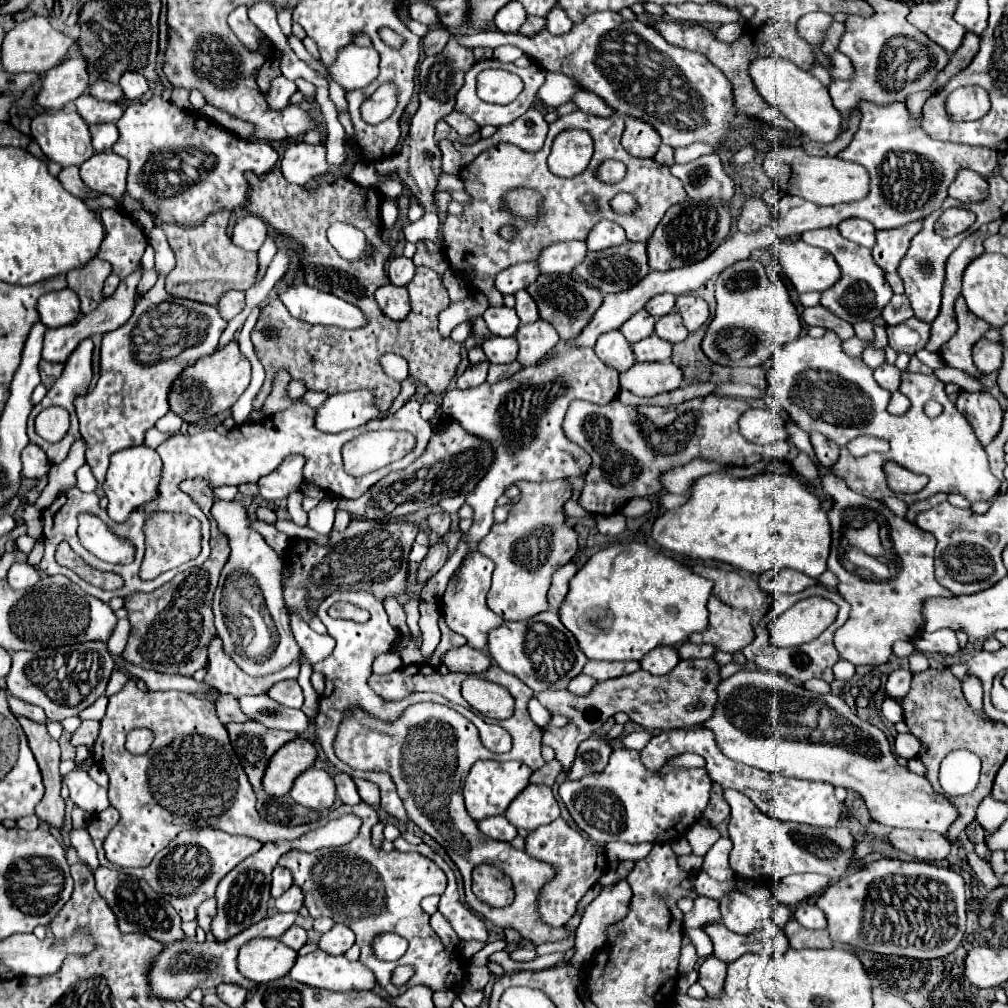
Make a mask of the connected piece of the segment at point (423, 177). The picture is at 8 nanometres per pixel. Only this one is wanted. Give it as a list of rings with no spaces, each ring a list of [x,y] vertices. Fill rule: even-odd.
[[[450,38],[450,42],[446,44],[446,48],[440,54],[424,58],[424,62],[420,64],[420,72],[418,72],[420,106],[418,106],[416,114],[410,120],[410,130],[408,130],[408,136],[402,142],[402,150],[400,150],[400,154],[396,158],[384,158],[384,160],[380,160],[376,164],[378,172],[398,174],[408,184],[412,194],[420,200],[420,204],[426,210],[434,210],[432,196],[434,196],[436,180],[442,174],[442,168],[440,168],[440,156],[442,154],[440,154],[440,150],[436,148],[436,142],[434,142],[434,128],[436,128],[438,120],[442,120],[444,116],[448,116],[454,110],[456,94],[464,84],[464,74],[468,72],[468,68],[474,62],[476,60],[474,60],[472,50],[466,50],[464,46],[460,46],[452,38]]]

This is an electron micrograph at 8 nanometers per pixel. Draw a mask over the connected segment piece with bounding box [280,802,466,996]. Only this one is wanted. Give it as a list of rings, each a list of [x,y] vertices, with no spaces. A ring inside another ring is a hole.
[[[360,802],[356,806],[342,804],[340,808],[330,810],[326,820],[340,818],[344,814],[356,814],[362,820],[358,836],[340,846],[340,848],[322,848],[318,852],[286,852],[280,858],[282,868],[288,868],[294,876],[294,884],[304,892],[304,904],[310,910],[312,918],[328,916],[334,922],[342,922],[356,934],[356,944],[362,948],[360,962],[370,968],[378,984],[390,994],[400,996],[412,986],[424,984],[432,990],[452,988],[464,980],[462,968],[466,964],[456,964],[456,954],[446,952],[440,938],[430,928],[430,916],[422,912],[420,900],[430,894],[442,894],[446,888],[446,874],[426,856],[418,852],[384,852],[372,846],[372,826],[378,822],[378,814],[372,806]],[[392,932],[408,940],[408,950],[400,960],[385,962],[378,960],[372,950],[376,936]],[[398,966],[412,966],[414,976],[402,988],[392,984],[392,972]]]

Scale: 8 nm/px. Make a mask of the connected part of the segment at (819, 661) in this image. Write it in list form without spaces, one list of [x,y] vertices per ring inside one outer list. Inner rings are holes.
[[[822,584],[810,586],[810,588],[806,588],[804,592],[798,592],[798,594],[778,594],[774,606],[770,608],[770,612],[760,620],[758,628],[754,630],[754,632],[756,632],[754,642],[748,644],[748,646],[742,650],[742,654],[746,656],[746,660],[754,662],[754,664],[758,666],[758,670],[772,670],[772,672],[778,672],[778,674],[782,674],[782,676],[788,676],[788,678],[800,682],[800,684],[806,682],[806,680],[812,680],[812,678],[822,678],[822,680],[826,680],[826,682],[832,682],[832,680],[834,680],[832,668],[834,668],[834,664],[840,660],[840,656],[838,656],[838,652],[836,652],[836,648],[834,648],[834,644],[832,644],[832,636],[834,636],[834,630],[840,628],[840,626],[848,620],[848,614],[850,614],[850,604],[846,604],[846,600],[844,600],[838,592],[828,590],[828,588],[824,588]],[[812,594],[822,596],[822,598],[828,598],[828,600],[832,600],[832,602],[838,606],[838,616],[836,616],[834,624],[828,626],[828,630],[826,630],[824,634],[820,634],[818,640],[812,640],[810,644],[802,644],[802,646],[798,646],[796,650],[794,650],[794,648],[774,648],[774,646],[770,646],[770,642],[768,642],[768,624],[770,624],[774,618],[778,618],[784,610],[788,610],[796,600],[810,598]]]

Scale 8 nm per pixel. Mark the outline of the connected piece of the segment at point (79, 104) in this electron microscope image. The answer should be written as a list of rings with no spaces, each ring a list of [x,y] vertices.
[[[88,92],[74,100],[78,114],[84,118],[88,125],[101,123],[116,123],[116,120],[124,114],[124,108],[116,102],[102,102],[90,96]]]

